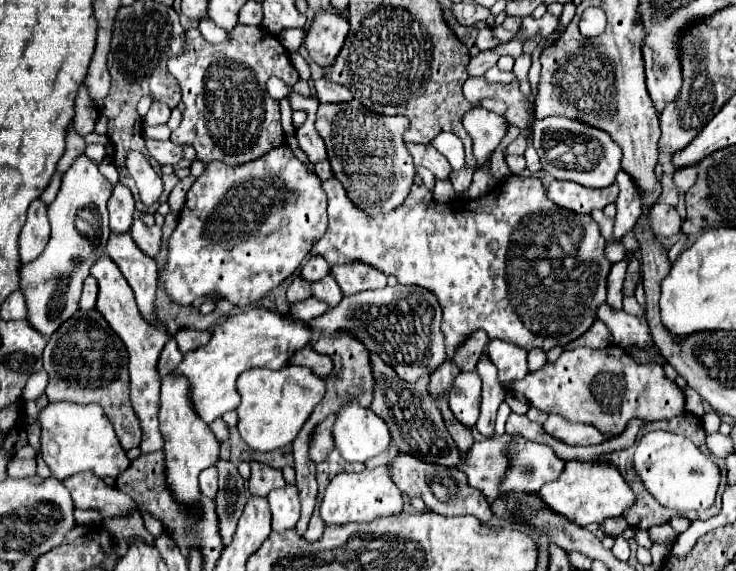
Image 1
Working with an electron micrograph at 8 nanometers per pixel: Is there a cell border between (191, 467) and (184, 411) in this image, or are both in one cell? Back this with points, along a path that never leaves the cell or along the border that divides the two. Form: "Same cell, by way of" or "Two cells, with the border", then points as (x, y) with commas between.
Same cell, by way of (186, 439)

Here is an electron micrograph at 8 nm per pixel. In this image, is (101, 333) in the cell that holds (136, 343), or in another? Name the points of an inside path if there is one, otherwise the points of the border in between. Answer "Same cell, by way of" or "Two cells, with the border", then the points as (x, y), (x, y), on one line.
Two cells, with the border (95, 309), (101, 313), (105, 321), (111, 326), (111, 329), (115, 331), (125, 344), (129, 356), (130, 400), (140, 423)

